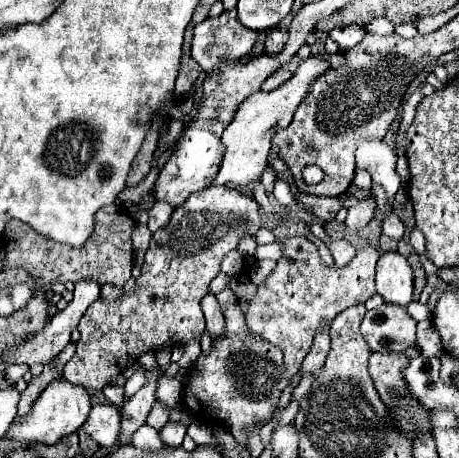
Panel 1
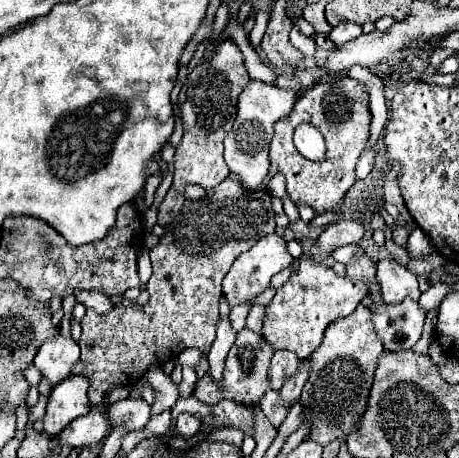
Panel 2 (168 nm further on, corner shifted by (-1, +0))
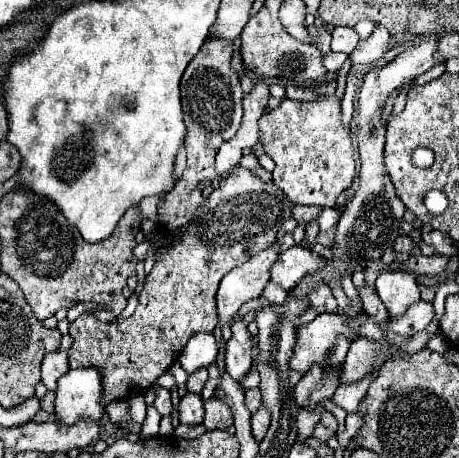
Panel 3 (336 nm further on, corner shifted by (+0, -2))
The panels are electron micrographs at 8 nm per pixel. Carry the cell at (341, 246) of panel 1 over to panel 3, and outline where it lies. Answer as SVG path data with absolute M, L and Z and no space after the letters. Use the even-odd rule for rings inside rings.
M365 286L365 288L359 288L359 294L361 294L361 302L363 302L363 312L365 314L375 318L377 324L383 324L383 322L389 320L389 312L383 306L383 302L379 300L377 292L373 292L369 286Z

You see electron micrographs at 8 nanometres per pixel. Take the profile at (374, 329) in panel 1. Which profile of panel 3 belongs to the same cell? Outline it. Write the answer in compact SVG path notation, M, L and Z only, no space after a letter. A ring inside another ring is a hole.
M419 300L417 304L413 304L405 316L401 316L401 320L389 320L389 326L395 334L401 336L413 336L417 332L423 332L435 318L435 308L431 302Z

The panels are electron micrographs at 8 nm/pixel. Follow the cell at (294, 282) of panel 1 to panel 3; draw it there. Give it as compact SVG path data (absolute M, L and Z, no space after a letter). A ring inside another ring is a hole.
M327 284L317 286L317 288L311 292L309 302L311 302L311 306L313 306L319 314L323 314L323 312L335 312L335 310L337 310L337 301L333 298L331 288L329 288Z

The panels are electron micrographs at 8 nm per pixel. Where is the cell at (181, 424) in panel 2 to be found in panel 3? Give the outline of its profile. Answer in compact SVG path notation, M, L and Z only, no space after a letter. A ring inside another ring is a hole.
M187 392L179 402L179 422L181 424L201 424L203 422L203 398L201 394Z

